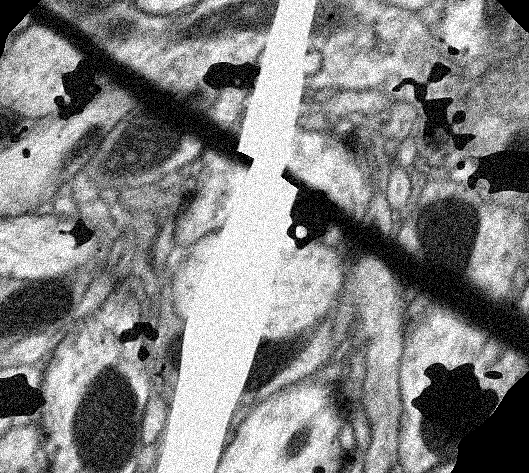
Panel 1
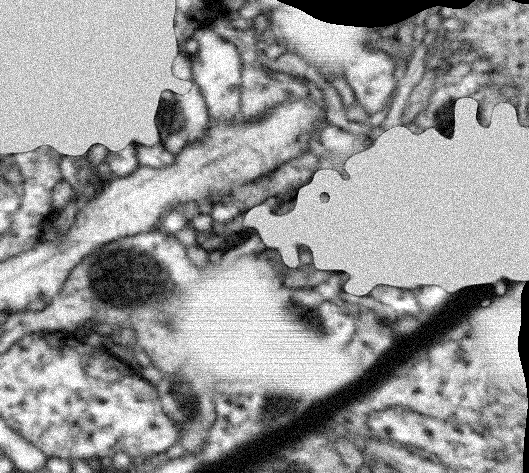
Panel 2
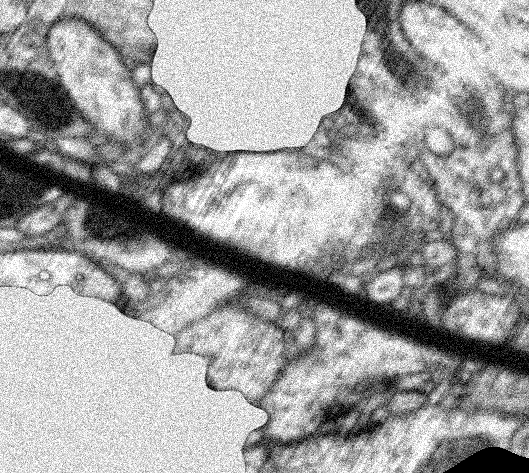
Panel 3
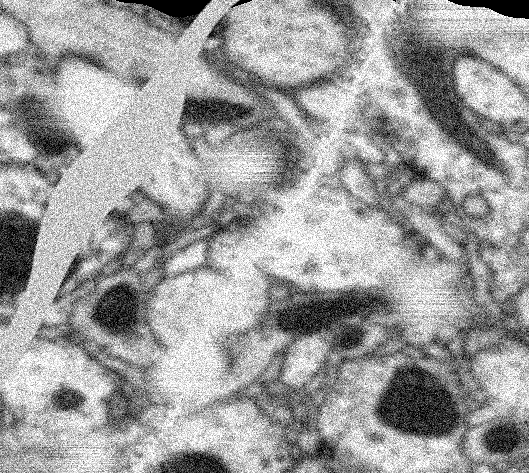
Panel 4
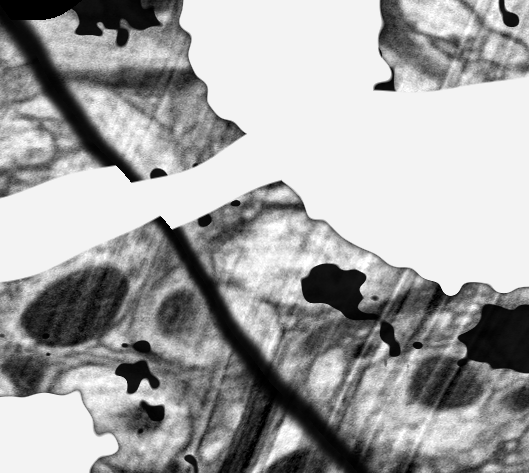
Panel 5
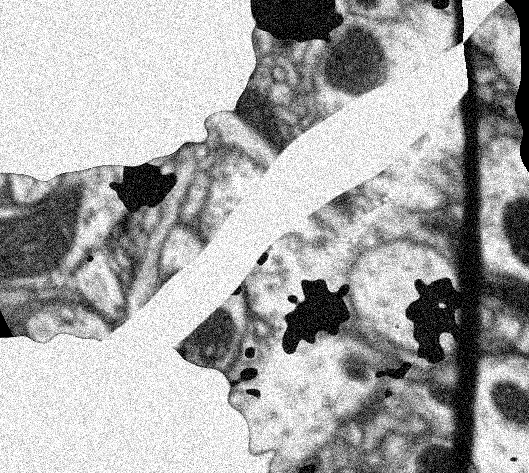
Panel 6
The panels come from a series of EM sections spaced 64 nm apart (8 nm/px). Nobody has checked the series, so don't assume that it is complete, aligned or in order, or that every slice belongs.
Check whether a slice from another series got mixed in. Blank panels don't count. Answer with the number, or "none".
2

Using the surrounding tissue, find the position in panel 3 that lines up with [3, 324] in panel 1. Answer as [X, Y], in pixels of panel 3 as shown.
[9, 82]

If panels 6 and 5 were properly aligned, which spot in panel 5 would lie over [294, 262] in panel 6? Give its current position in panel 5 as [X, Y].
[306, 265]

